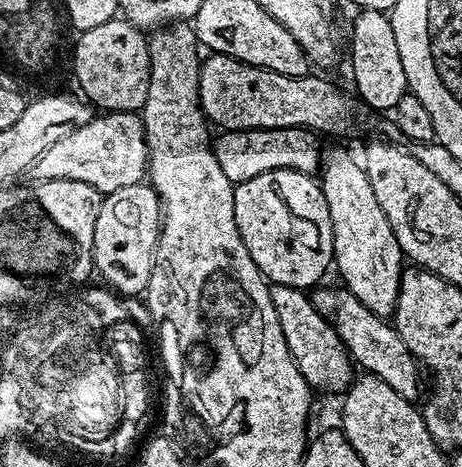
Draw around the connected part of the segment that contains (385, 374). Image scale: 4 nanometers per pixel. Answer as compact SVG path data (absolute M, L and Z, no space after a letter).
M325 286L312 288L313 308L332 323L341 344L349 351L349 358L364 374L374 375L379 381L391 385L399 397L416 400L416 395L421 391L423 371L417 358L410 353L407 345L403 345L403 337L399 337L396 326L388 318L371 313L371 309L367 309L367 305L363 305L363 301L359 301L359 297L349 291L340 286Z

